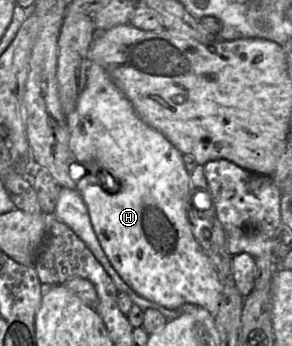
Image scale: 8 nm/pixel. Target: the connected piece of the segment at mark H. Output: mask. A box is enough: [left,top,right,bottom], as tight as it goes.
[66,62,223,315]

